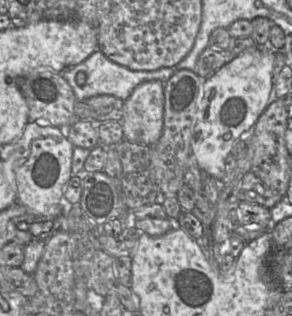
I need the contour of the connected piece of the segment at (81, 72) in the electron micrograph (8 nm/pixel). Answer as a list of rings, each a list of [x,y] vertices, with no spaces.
[[[97,49],[82,63],[66,69],[62,75],[71,86],[77,101],[84,101],[98,95],[112,95],[123,101],[141,83],[159,80],[165,83],[176,72],[176,66],[160,68],[154,71],[133,71],[109,60]]]

